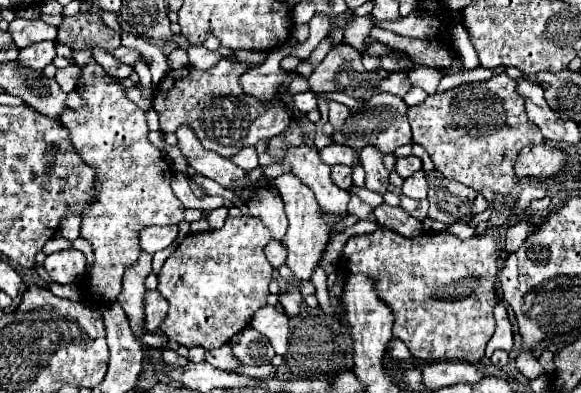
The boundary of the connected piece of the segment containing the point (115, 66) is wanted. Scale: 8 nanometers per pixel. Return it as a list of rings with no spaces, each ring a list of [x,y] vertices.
[[[92,51],[96,63],[100,63],[104,67],[104,71],[114,77],[114,79],[124,79],[124,77],[130,77],[134,73],[134,69],[130,65],[124,65],[124,63],[118,63],[110,53],[104,53],[104,51]]]

